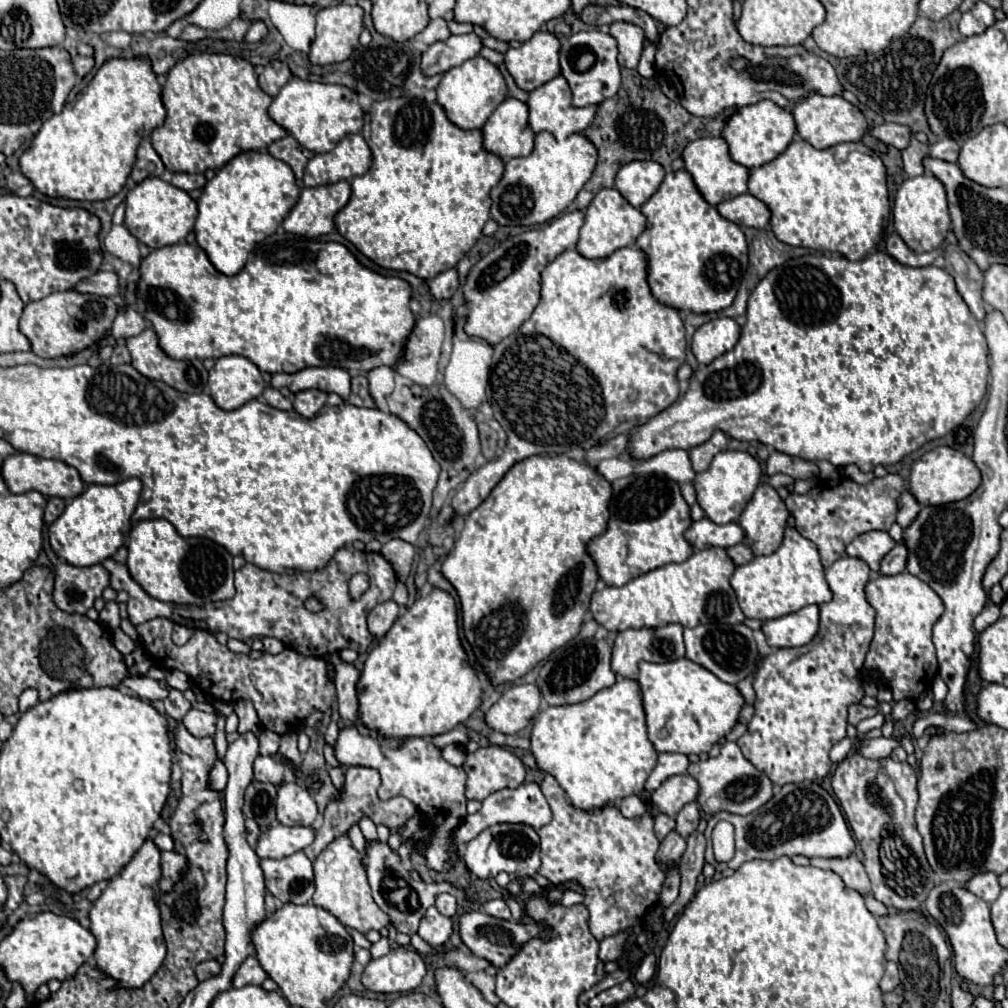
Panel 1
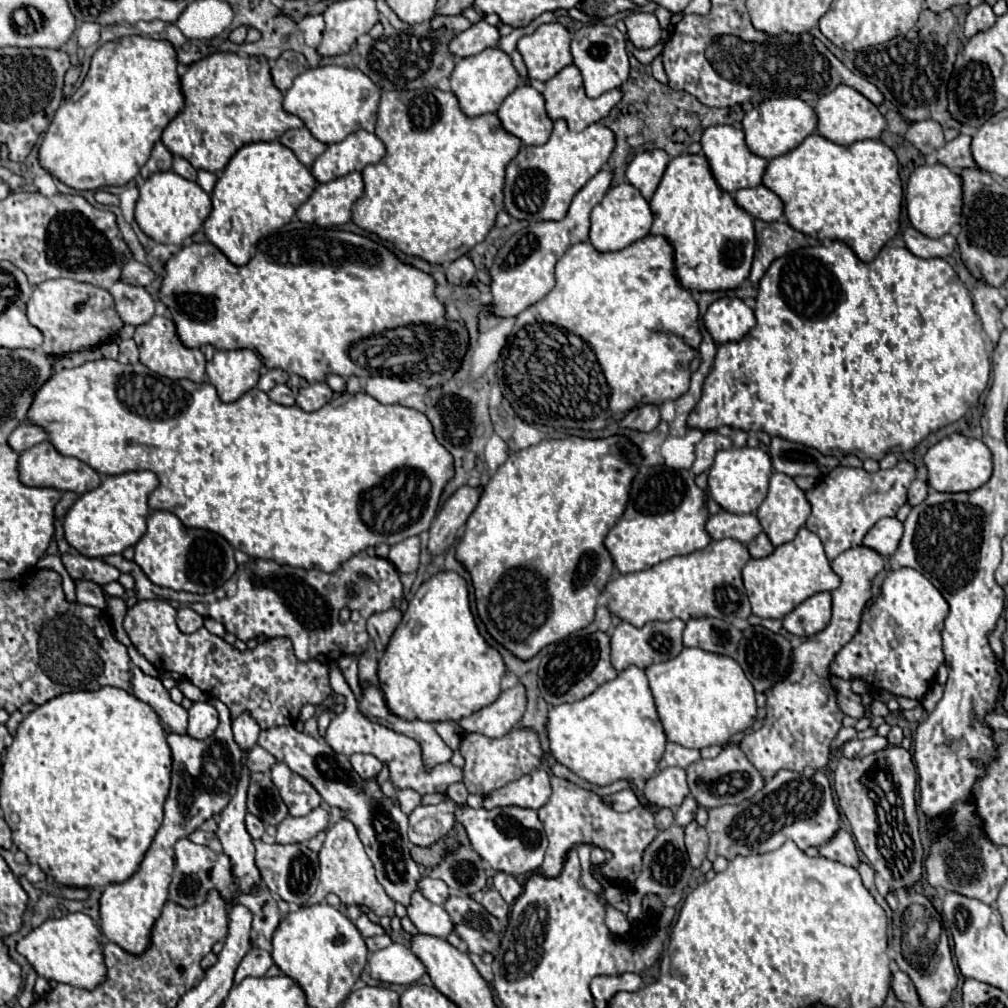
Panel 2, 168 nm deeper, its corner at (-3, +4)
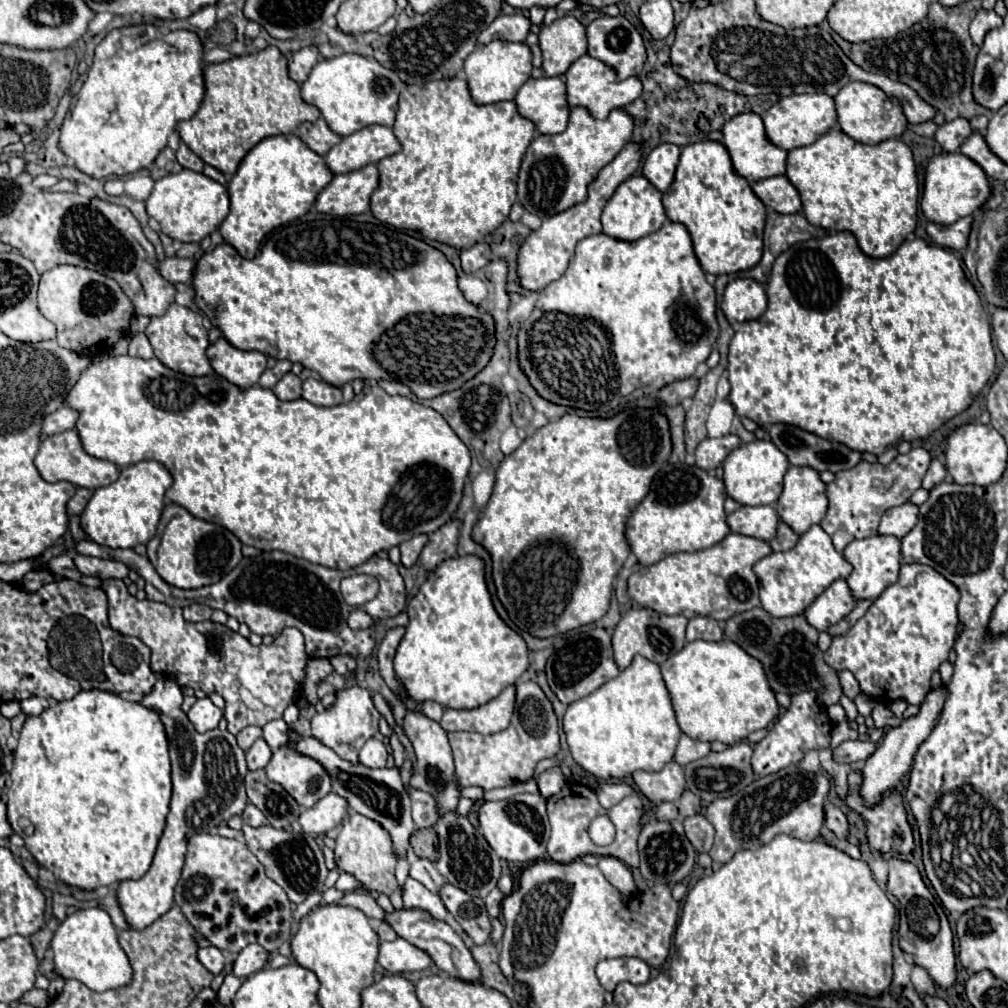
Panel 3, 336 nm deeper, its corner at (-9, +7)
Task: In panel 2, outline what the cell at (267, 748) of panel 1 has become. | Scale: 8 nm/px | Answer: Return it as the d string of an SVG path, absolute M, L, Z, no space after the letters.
M293 725L261 731L259 745L277 761L287 763L301 777L309 779L309 783L313 783L313 787L329 807L339 807L345 813L345 817L357 827L365 851L377 869L377 881L393 901L409 905L411 893L417 891L417 879L421 877L421 873L417 863L409 855L413 845L407 839L407 815L399 809L399 805L393 803L391 797L381 793L379 783L375 779L361 779L353 771L349 757L333 753L327 743L297 731Z

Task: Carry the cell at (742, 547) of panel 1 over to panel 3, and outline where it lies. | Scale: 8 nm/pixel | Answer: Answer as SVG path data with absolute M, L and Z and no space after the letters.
M781 522L779 528L777 528L777 536L769 540L769 546L771 546L773 552L787 552L787 550L791 550L795 546L797 538L799 536L787 524Z

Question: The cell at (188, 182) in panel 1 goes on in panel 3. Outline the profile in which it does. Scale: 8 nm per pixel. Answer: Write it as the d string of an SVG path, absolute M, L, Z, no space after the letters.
M183 142L179 144L179 148L177 148L177 160L179 160L179 164L183 166L183 168L187 168L187 170L193 170L193 172L203 172L203 160L197 156L197 154L193 154Z

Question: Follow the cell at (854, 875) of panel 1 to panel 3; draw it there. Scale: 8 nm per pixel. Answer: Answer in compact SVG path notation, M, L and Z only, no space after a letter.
M825 804L825 826L837 836L837 838L847 838L849 836L849 822L845 814L835 808L833 804Z

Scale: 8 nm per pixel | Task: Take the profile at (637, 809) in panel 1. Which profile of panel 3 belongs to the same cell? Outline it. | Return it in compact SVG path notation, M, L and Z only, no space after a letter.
M619 782L619 784L601 784L595 790L595 794L597 794L599 802L603 804L603 808L611 808L611 806L619 804L623 798L631 796L633 792L635 790L629 784L625 784L625 782Z

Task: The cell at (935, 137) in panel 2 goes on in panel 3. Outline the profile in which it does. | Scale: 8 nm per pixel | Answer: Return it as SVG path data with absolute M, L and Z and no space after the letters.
M957 118L957 120L951 120L951 122L945 122L943 126L937 128L935 132L935 140L941 144L941 148L945 152L957 152L959 150L959 144L971 136L973 130L969 126L967 120L963 118Z

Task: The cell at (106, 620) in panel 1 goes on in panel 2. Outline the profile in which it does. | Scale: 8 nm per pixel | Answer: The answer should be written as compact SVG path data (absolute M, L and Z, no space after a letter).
M75 581L75 595L77 595L77 601L79 603L93 605L93 607L101 607L103 611L107 607L101 585L97 585L93 581Z

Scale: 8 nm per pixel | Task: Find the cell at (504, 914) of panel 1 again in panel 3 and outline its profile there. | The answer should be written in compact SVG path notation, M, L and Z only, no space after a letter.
M493 888L489 892L489 896L485 898L485 904L487 904L487 912L491 918L499 918L501 916L501 904L503 904L503 898L505 894L499 890L499 888Z

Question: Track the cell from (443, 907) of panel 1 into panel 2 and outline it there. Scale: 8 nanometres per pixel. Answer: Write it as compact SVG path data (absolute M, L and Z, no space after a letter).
M423 875L417 883L419 891L435 905L443 905L445 899L449 897L449 887L445 887L445 883L441 883L439 879L431 879L427 875Z

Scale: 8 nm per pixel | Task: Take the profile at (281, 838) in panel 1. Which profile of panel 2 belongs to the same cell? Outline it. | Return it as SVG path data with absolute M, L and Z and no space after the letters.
M323 807L313 809L303 817L287 815L277 827L277 843L303 843L315 837L319 831L325 831L329 825L329 813Z

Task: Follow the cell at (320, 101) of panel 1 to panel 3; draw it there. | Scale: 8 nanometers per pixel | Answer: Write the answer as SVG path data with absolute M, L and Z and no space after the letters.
M343 54L331 60L321 60L315 64L307 80L301 84L301 98L319 108L327 126L339 134L349 136L365 126L393 126L397 96L403 82L393 70L383 68L377 60L359 54Z

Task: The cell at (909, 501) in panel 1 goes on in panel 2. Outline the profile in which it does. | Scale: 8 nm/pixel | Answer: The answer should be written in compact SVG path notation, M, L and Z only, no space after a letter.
M915 479L915 481L911 483L911 487L909 487L909 503L911 503L911 505L921 503L921 501L927 497L927 493L929 493L929 485L927 485L927 481Z

